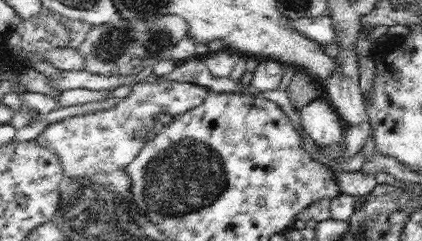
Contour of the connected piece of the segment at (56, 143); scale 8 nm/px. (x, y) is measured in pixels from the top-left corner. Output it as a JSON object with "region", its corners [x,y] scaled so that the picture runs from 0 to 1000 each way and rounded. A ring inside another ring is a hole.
{"region":[[[386,336],[322,357],[308,394],[258,461],[230,465],[156,494],[126,523],[97,568],[116,589],[145,647],[156,734],[201,734],[230,705],[258,705],[301,685],[348,589],[346,552],[363,535],[377,477],[389,461],[410,481],[479,436],[500,373],[457,344]]]}

